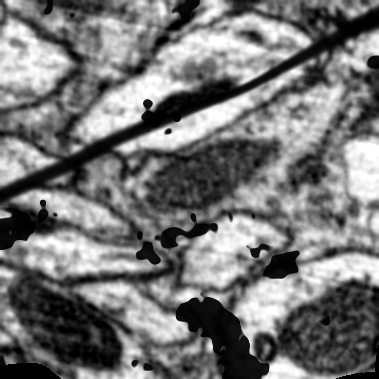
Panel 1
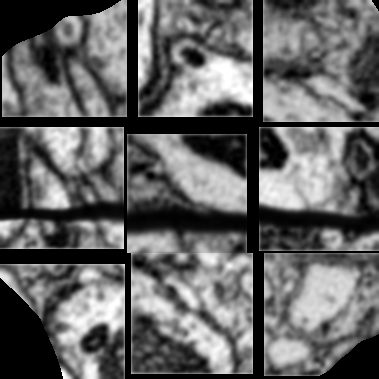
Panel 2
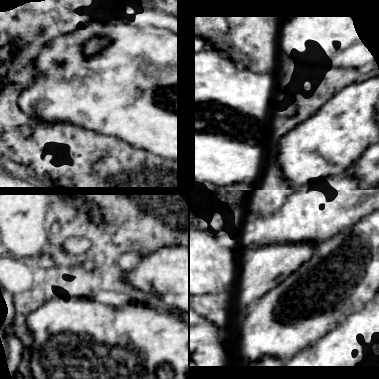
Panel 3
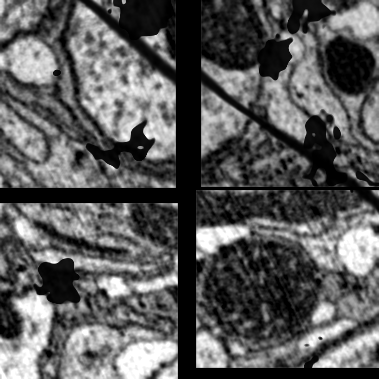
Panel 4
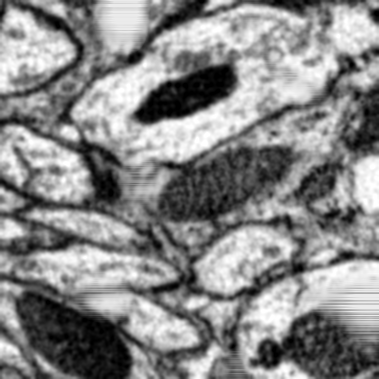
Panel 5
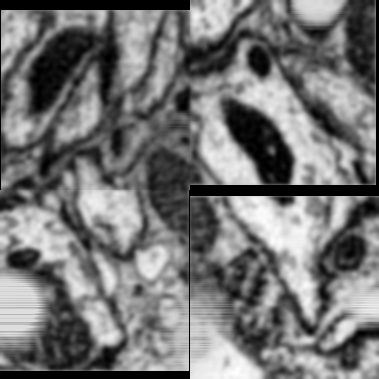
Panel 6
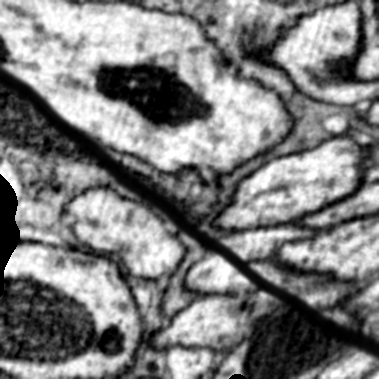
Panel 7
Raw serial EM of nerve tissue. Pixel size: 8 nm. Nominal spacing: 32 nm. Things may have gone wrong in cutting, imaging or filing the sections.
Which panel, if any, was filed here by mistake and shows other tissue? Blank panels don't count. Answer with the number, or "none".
4

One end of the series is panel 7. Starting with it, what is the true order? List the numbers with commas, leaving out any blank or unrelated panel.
7, 5, 1, 3, 2, 6

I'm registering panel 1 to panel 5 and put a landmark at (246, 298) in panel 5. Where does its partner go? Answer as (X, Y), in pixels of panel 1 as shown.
(241, 288)

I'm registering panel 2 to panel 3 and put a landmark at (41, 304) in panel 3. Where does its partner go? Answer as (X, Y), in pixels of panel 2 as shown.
(238, 358)

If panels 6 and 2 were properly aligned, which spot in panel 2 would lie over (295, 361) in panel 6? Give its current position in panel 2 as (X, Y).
(377, 242)

